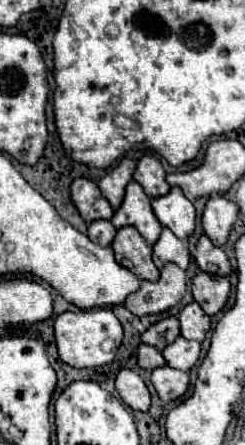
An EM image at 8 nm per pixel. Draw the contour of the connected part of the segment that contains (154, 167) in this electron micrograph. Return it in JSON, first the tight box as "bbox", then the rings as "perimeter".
{"bbox":[133,155,169,199],"perimeter":[[[143,155],[139,159],[133,179],[143,187],[143,191],[147,193],[149,199],[161,197],[161,195],[165,195],[169,191],[169,185],[165,181],[165,169],[151,155]]]}

